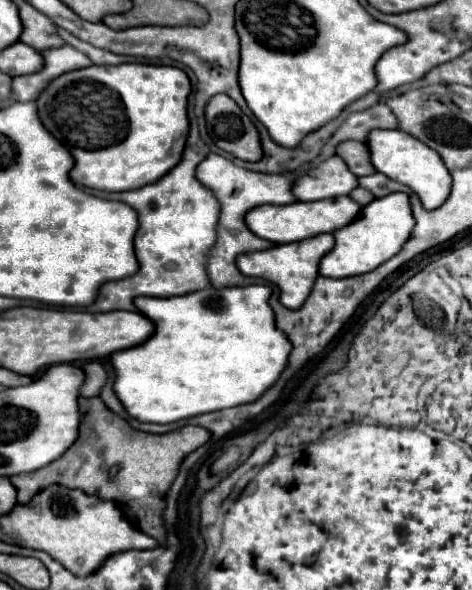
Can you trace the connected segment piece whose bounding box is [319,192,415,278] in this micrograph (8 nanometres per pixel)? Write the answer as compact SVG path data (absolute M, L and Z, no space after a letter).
M397 192L385 198L377 198L361 210L355 222L333 234L335 248L323 256L319 272L325 274L327 278L349 278L367 274L385 264L387 260L391 260L395 254L399 254L405 242L411 238L413 228L415 228L415 218L407 194Z

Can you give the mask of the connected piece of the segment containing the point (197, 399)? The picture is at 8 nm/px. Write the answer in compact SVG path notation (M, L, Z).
M243 286L243 288L223 288L223 290L215 290L215 288L205 288L199 292L191 292L187 296L173 296L171 300L159 300L159 298L149 298L149 296L141 296L135 306L155 324L155 334L151 336L151 340L143 342L141 346L135 346L131 350L123 350L123 352L115 352L111 356L113 368L117 372L115 378L115 394L119 396L119 400L123 402L125 410L129 412L129 416L133 416L139 422L153 422L153 424L171 424L177 420L185 420L191 416L201 416L201 414L209 414L209 412L217 412L217 410L225 410L225 408L235 408L235 406L243 406L243 404L251 404L255 400L259 400L283 374L283 368L287 368L289 364L289 354L291 354L291 340L275 326L275 312L269 306L269 298L271 298L271 288L269 286Z

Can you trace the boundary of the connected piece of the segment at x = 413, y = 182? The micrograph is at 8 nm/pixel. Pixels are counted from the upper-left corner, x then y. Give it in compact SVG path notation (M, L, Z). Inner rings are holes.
M373 130L369 134L367 146L371 148L371 162L377 172L409 186L423 202L423 208L435 210L439 208L451 194L451 174L447 172L439 152L431 150L427 144L417 140L415 136L401 130Z

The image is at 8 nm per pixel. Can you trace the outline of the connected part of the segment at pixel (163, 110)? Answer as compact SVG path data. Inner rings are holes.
M121 64L121 66L89 66L83 70L67 72L55 78L37 100L39 116L47 130L63 144L75 158L75 166L69 172L71 180L79 186L123 192L135 190L163 178L183 158L187 144L189 116L187 100L191 94L191 82L187 74L175 66L153 64Z

